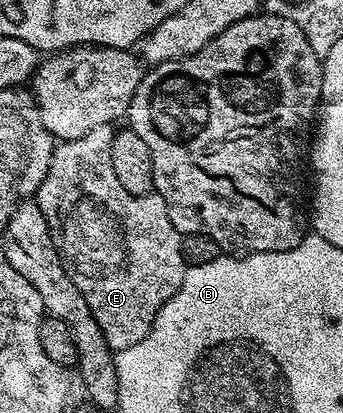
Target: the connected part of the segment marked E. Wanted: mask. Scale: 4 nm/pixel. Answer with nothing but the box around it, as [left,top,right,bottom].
[36,125,188,353]

